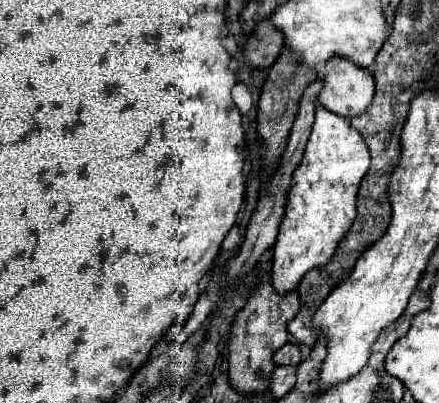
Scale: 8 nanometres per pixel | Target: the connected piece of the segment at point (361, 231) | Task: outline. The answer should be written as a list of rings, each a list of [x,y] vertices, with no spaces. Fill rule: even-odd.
[[[369,171],[365,175],[365,179],[361,181],[361,187],[359,187],[359,195],[357,195],[357,219],[355,219],[351,231],[343,237],[343,241],[339,243],[335,255],[331,257],[331,261],[325,267],[311,269],[301,279],[301,285],[297,289],[299,299],[301,299],[301,311],[289,321],[287,329],[303,345],[313,347],[315,341],[317,341],[317,331],[313,329],[313,313],[317,313],[317,305],[321,305],[325,295],[329,295],[341,281],[345,281],[345,277],[349,277],[357,257],[361,257],[361,253],[365,249],[369,249],[369,245],[373,245],[385,233],[385,229],[391,221],[391,203],[389,203],[389,197],[387,197],[387,181],[389,181],[389,177],[385,173],[377,175],[377,173]],[[313,307],[315,307],[315,311],[313,311]]]

